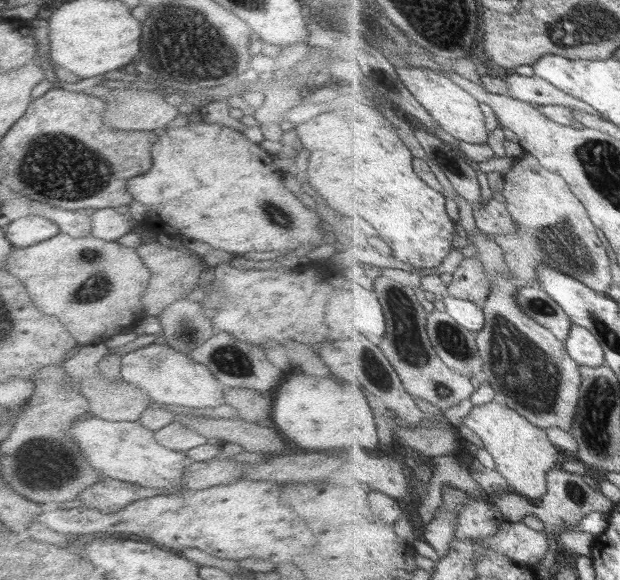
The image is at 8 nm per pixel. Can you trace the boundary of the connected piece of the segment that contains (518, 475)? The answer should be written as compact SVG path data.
M495 401L473 406L462 418L462 424L475 432L494 456L497 472L507 480L510 490L525 498L540 499L548 491L548 472L558 467L559 450L551 444L545 429L534 425L509 405Z

